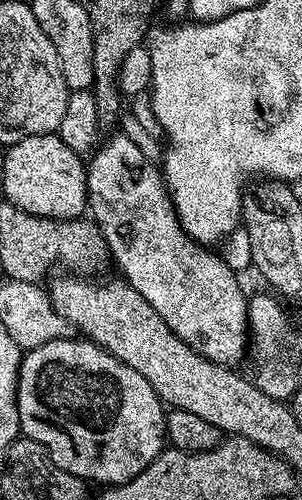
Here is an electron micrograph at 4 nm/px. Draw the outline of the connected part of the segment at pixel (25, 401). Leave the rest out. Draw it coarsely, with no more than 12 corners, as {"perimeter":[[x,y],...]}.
{"perimeter":[[82,337],[19,363],[19,430],[61,469],[127,483],[165,404]]}

